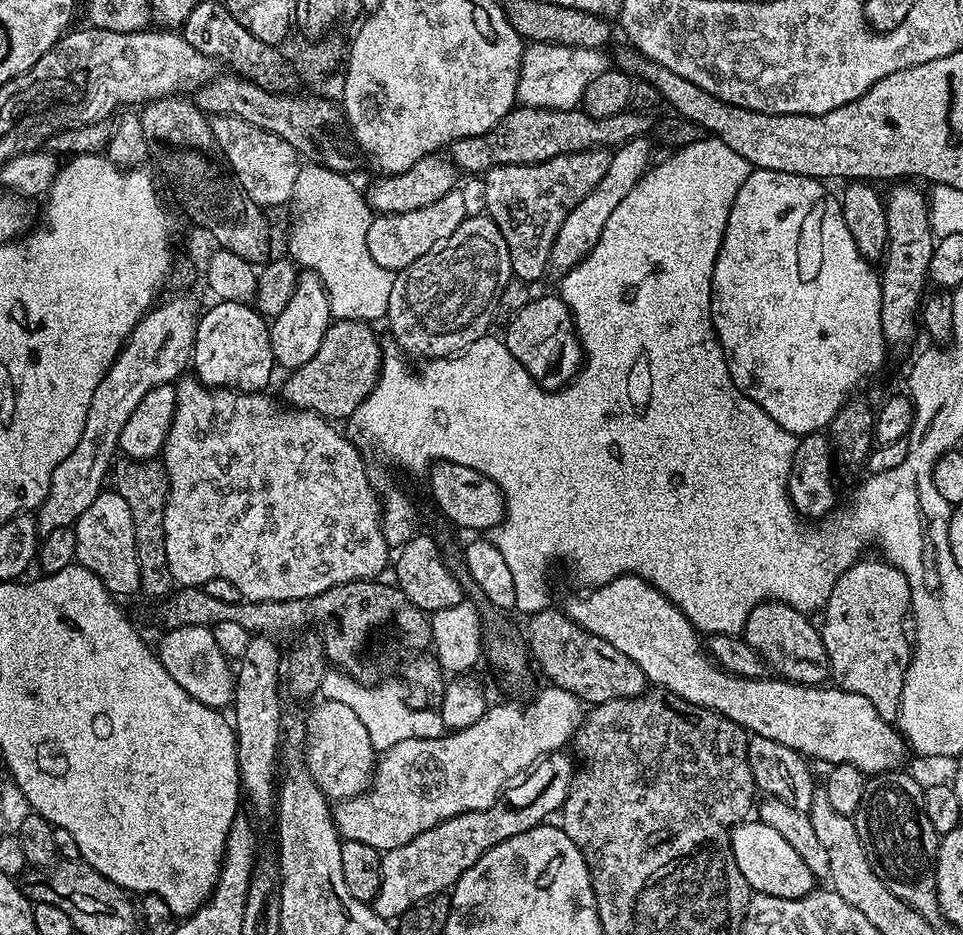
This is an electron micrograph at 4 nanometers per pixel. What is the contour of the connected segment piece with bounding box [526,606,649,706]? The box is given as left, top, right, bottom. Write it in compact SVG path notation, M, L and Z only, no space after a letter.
M546 606L540 612L531 613L526 635L526 647L531 659L544 671L549 685L570 690L585 705L610 702L618 698L640 696L649 687L638 662L626 658L622 650L614 650L606 638L590 634L578 626L563 610Z

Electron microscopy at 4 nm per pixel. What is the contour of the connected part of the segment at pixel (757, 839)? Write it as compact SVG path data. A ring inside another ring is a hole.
M745 822L736 825L731 833L734 862L738 862L738 870L742 870L742 878L746 878L753 893L793 900L817 887L818 881L810 874L810 866L802 862L798 850L794 850L778 830L770 830L770 826L759 822Z

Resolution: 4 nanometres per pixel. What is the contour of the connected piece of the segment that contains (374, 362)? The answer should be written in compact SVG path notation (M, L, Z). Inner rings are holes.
M333 319L322 338L322 346L318 346L314 358L310 358L310 362L306 362L306 366L295 369L289 375L292 377L285 382L284 400L288 403L285 405L296 410L316 412L329 422L347 421L348 417L354 414L356 407L372 393L380 377L382 343L380 344L380 340L376 337L376 332L372 328L375 327L363 320Z

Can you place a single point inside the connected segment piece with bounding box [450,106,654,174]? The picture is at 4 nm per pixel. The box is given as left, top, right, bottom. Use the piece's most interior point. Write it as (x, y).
(527, 135)

